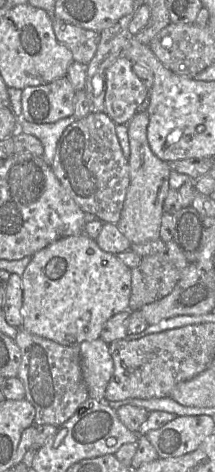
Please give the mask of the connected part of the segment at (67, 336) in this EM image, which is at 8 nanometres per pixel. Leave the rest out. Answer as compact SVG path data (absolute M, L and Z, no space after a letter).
M86 234L60 239L36 252L21 275L23 302L22 327L32 334L63 346L76 346L100 338L104 324L112 316L129 310L131 269L115 254L103 251Z

